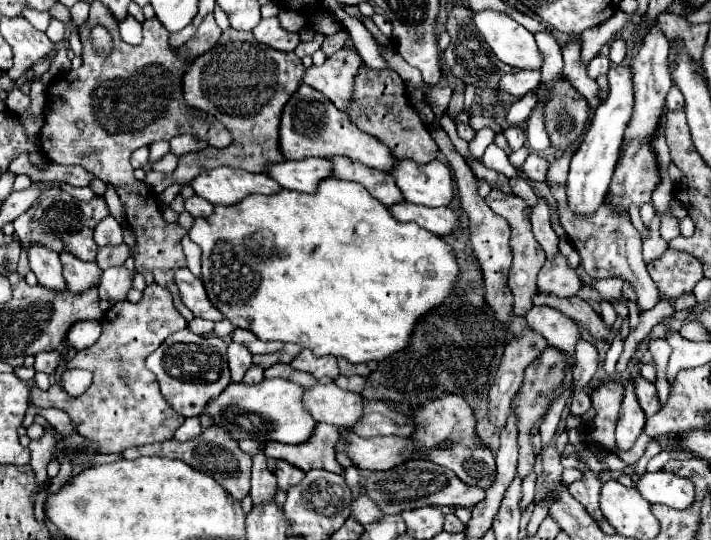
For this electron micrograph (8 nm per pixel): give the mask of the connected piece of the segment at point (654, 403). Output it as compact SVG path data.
M635 375L633 377L633 383L635 383L635 395L637 395L637 401L639 405L643 407L645 415L653 415L659 411L659 399L657 399L657 391L655 391L655 385L647 379L643 379L641 375Z

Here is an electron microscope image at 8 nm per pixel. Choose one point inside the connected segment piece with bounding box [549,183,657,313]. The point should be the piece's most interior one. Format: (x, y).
(610, 246)

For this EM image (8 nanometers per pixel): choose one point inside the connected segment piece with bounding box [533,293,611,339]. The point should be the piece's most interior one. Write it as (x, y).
(576, 308)

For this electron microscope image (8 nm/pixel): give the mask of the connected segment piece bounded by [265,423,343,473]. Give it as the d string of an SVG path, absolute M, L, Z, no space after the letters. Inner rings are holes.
M319 423L311 439L303 445L283 445L283 443L267 443L265 455L273 459L289 461L291 465L311 471L325 469L331 473L343 473L343 467L335 459L335 445L339 441L339 427Z

